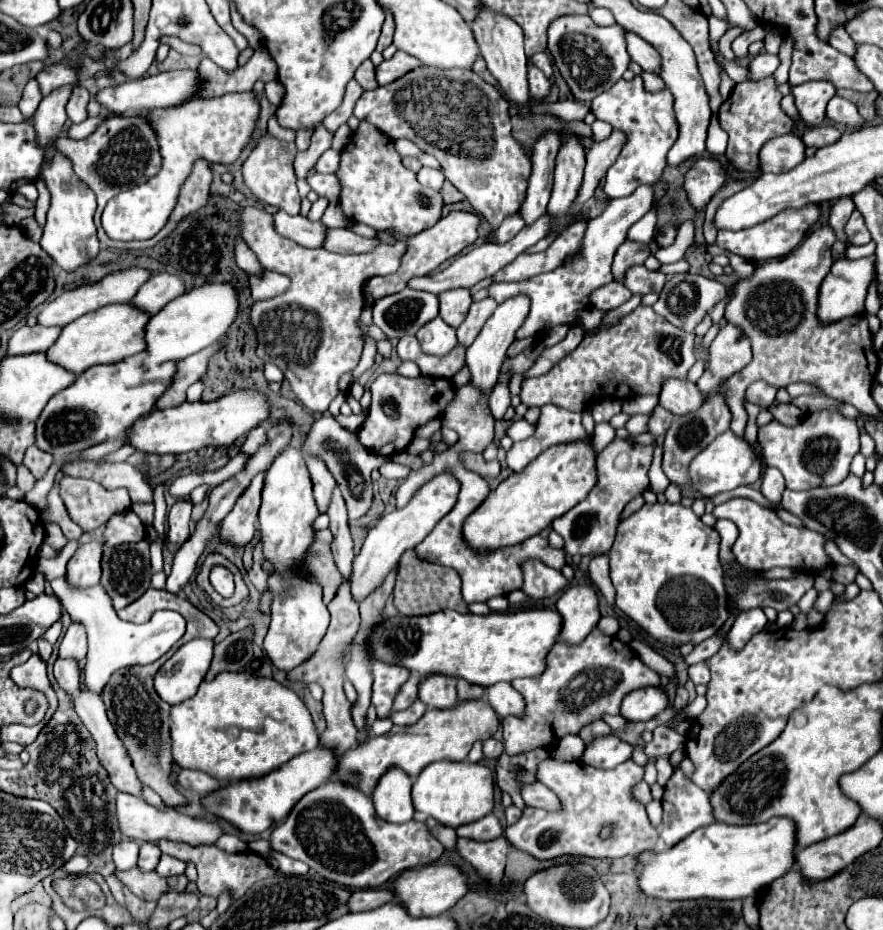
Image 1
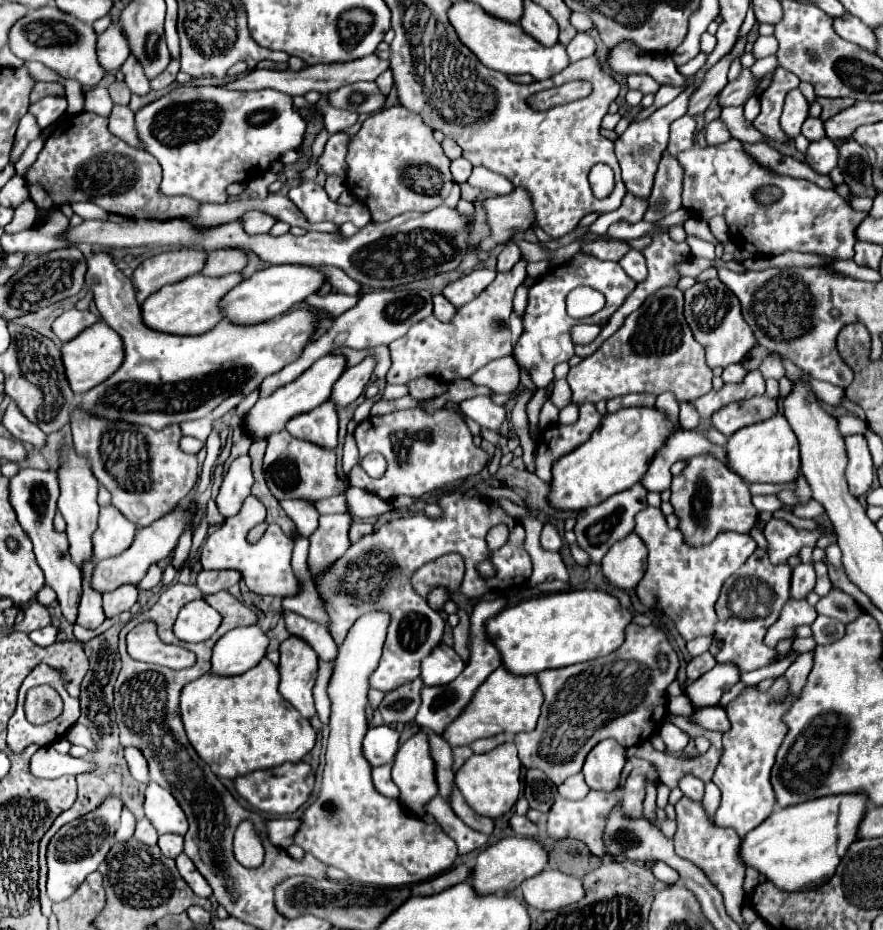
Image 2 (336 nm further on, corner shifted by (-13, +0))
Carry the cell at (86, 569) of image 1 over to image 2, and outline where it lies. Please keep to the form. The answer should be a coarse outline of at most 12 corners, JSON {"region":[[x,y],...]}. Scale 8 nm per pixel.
{"region":[[113,505],[101,507],[93,533],[97,559],[123,553],[135,525]]}

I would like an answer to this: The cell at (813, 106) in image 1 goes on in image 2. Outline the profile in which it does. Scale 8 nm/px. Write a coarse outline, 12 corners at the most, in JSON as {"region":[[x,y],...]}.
{"region":[[813,117],[803,123],[801,133],[809,141],[825,137],[823,121]]}

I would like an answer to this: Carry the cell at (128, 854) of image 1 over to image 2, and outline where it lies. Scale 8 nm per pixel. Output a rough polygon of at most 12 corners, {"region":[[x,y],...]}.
{"region":[[147,817],[137,821],[135,837],[145,845],[157,845],[155,827]]}

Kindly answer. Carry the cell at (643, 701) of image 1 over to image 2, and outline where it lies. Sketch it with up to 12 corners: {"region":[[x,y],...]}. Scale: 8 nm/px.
{"region":[[717,663],[687,687],[695,707],[719,705],[739,683],[733,663]]}

